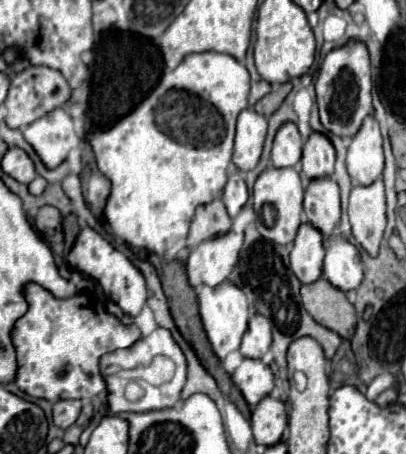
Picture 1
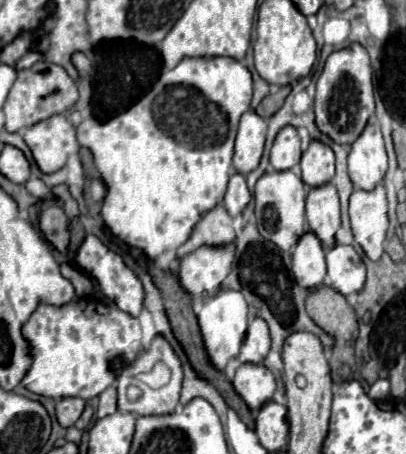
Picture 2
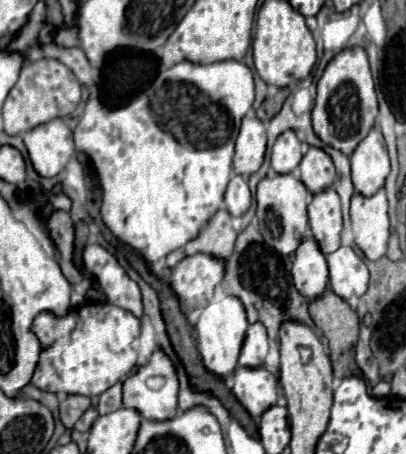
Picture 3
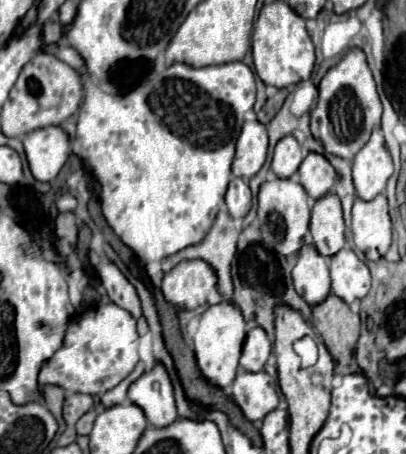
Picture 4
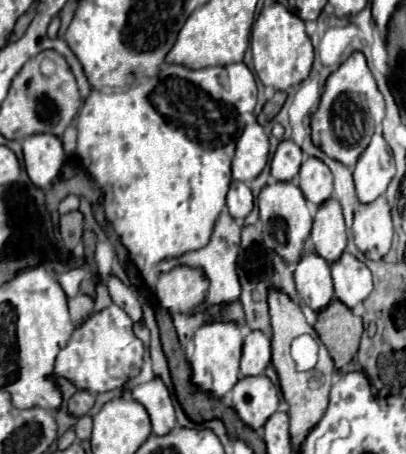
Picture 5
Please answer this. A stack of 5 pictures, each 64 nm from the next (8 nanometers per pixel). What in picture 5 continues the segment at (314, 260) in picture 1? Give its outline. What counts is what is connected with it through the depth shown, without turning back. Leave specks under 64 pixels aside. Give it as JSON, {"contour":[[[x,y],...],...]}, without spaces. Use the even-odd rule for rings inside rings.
{"contour":[[[306,252],[294,270],[294,282],[300,300],[314,312],[324,308],[334,298],[330,264],[316,252]]]}

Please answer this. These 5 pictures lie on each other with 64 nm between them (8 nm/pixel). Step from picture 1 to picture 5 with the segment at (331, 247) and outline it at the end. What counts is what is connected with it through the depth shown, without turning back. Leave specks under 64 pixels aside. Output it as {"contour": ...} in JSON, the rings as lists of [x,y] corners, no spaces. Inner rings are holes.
{"contour":[[[344,252],[340,260],[330,264],[334,294],[340,302],[354,308],[364,302],[372,292],[372,274],[364,262],[360,262],[350,252]]]}

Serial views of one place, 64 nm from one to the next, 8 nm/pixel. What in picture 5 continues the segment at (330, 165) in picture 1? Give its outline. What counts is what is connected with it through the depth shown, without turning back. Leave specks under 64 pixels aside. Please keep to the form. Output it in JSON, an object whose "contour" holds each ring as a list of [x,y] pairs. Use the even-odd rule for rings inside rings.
{"contour":[[[314,156],[306,158],[300,166],[298,176],[298,186],[310,202],[322,204],[332,196],[332,172],[322,160]]]}

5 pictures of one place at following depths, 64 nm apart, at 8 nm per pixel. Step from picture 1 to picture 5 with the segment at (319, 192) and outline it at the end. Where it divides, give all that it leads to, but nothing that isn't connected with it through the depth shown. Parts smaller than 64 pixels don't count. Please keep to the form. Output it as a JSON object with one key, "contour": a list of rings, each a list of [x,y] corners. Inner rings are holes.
{"contour":[[[328,198],[318,206],[314,216],[310,238],[316,246],[316,254],[324,260],[338,260],[346,248],[346,226],[338,200]]]}

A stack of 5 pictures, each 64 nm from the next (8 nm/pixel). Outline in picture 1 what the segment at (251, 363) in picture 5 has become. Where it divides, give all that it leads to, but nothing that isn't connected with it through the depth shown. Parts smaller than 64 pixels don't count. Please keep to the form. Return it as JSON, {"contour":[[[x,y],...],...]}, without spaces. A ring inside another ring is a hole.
{"contour":[[[254,314],[248,322],[248,330],[242,336],[242,346],[240,352],[242,356],[252,356],[252,358],[262,358],[272,344],[272,332],[270,332],[270,320]]]}

